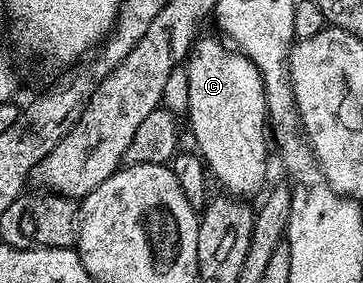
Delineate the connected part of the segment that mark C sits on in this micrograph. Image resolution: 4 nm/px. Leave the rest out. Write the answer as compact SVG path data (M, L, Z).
M214 36L197 38L186 60L188 72L188 110L186 120L192 126L195 150L208 168L211 178L221 183L223 190L232 197L248 197L264 183L268 175L268 149L270 139L266 134L269 126L264 81L260 71L244 54L223 47Z

